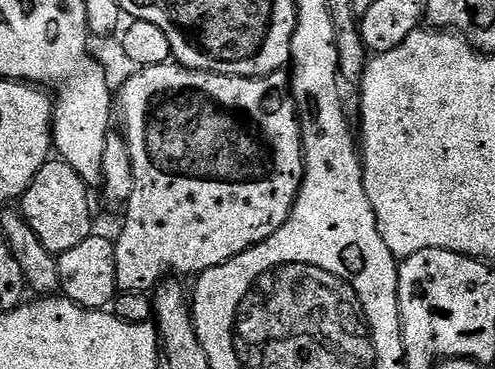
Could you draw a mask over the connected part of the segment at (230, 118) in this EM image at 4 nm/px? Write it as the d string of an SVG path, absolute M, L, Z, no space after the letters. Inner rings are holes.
M170 62L142 68L134 73L134 76L122 86L121 92L119 88L115 96L115 116L119 124L121 120L122 130L120 131L131 154L133 193L128 204L124 205L125 225L122 226L121 233L115 236L113 249L118 293L149 294L172 273L169 272L172 268L178 272L176 273L178 277L193 278L243 254L251 246L271 238L271 234L275 234L275 230L279 230L279 226L287 222L293 204L297 201L297 195L305 177L305 151L301 148L301 118L297 114L297 104L293 101L291 76L288 71L272 72L269 76L224 76L214 72L200 72L194 68L185 68L182 64Z

